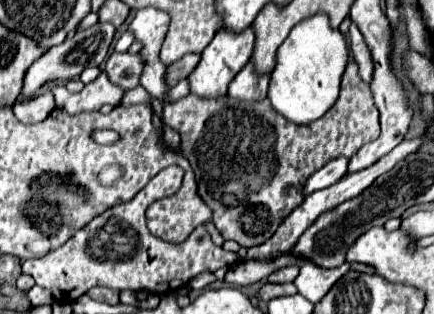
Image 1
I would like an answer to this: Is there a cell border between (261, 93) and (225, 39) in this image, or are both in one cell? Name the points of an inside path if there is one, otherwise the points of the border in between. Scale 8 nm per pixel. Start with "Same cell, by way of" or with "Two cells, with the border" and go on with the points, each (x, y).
Two cells, with the border (227, 94), (229, 85), (235, 78), (235, 75), (252, 60)

